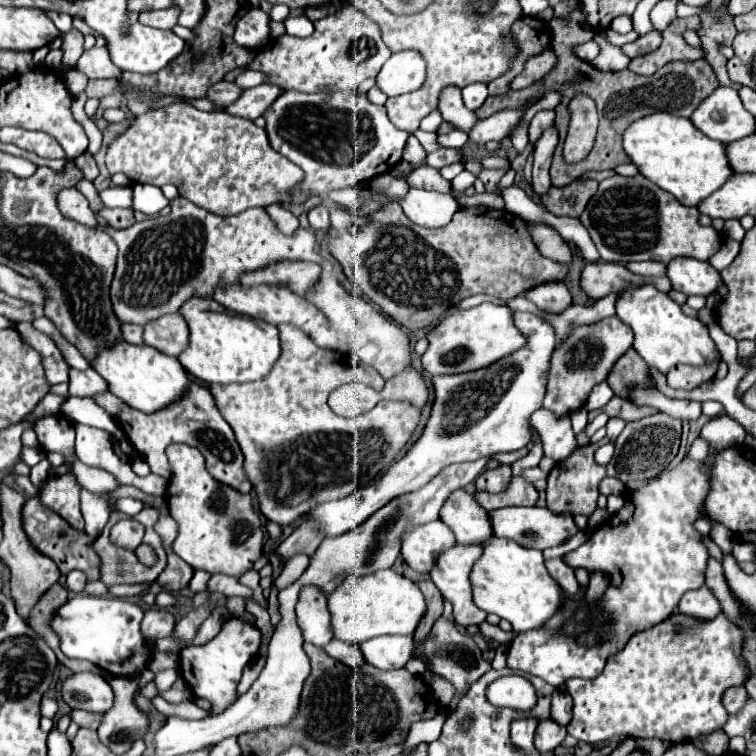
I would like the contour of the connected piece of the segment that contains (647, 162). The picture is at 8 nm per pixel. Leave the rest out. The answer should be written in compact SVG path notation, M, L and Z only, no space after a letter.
M653 113L637 119L625 131L623 147L649 181L675 195L683 205L699 205L699 201L715 193L733 175L725 157L725 145L697 131L691 119L673 117L671 113Z

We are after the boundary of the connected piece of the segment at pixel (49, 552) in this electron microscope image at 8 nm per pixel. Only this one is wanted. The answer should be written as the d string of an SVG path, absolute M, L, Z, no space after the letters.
M31 497L25 507L23 507L23 527L25 533L29 537L29 541L35 545L35 549L43 555L47 555L49 559L53 559L61 571L61 575L67 575L71 569L79 569L87 575L89 581L99 579L101 575L101 559L97 557L95 549L93 549L93 541L95 537L87 537L85 531L77 531L71 525L67 525L67 521L61 519L61 515L53 513L51 509L45 509L45 505L41 505L39 497Z

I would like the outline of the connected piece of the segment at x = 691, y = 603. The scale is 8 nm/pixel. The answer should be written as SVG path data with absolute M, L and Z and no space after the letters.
M703 585L701 589L693 589L683 595L683 599L679 601L679 611L695 619L713 619L721 611L721 603L713 595L713 591Z

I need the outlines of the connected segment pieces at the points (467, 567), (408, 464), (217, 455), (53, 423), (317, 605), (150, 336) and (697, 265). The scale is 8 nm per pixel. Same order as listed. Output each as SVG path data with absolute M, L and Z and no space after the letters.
M455 545L453 549L449 549L437 557L437 565L431 571L433 583L439 587L443 597L453 605L453 617L463 627L479 625L487 617L487 613L483 609L477 609L477 605L473 603L473 589L469 587L469 573L471 573L475 561L481 557L481 553L483 553L483 549L479 545Z
M517 313L515 325L527 337L527 345L517 353L479 371L433 377L435 403L419 441L401 461L393 463L379 481L369 483L365 489L353 491L349 497L317 505L309 517L315 521L319 533L325 537L337 537L355 529L391 499L423 487L445 465L515 451L531 443L533 433L527 419L541 407L545 397L543 373L549 369L549 359L555 349L555 333L553 327L549 327L549 323L535 313Z
M199 383L191 385L189 393L179 403L175 403L175 405L171 405L167 409L161 409L157 413L151 413L151 415L141 413L141 411L125 405L113 393L97 395L95 401L109 415L113 415L117 419L117 423L125 431L127 439L135 445L135 449L149 463L151 473L170 479L172 471L165 453L167 445L171 445L171 443L185 443L185 445L197 447L203 453L203 457L207 461L207 469L217 481L221 481L225 485L231 485L233 489L237 489L241 493L249 493L251 491L253 485L249 483L247 473L243 471L243 461L245 461L243 459L243 451L241 451L241 447L239 447L237 439L235 439L233 429L229 427L229 423L225 421L225 417L217 409L215 399L213 399L211 391L205 385L199 385Z
M51 415L51 417L35 421L35 433L37 433L41 447L47 453L61 453L65 457L67 473L73 473L73 463L75 463L75 429L73 429L73 425L61 415Z
M307 587L301 591L301 599L295 607L297 623L303 631L303 639L317 647L325 647L333 639L331 613L327 609L327 597L321 597L321 589Z
M165 315L145 325L145 343L157 351L179 357L189 343L189 327L181 315Z
M677 257L667 265L667 277L671 279L671 287L685 293L685 295L703 295L709 297L713 293L717 293L717 289L723 285L723 279L719 275L719 271L715 267L711 267L711 263L705 261L697 261L691 257Z

